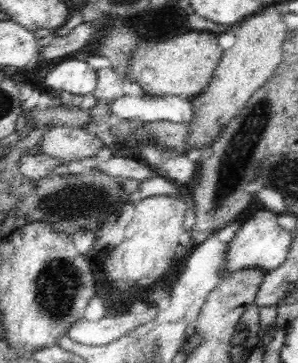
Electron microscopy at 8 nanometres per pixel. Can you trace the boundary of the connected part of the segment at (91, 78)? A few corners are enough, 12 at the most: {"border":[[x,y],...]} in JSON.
{"border":[[67,58],[44,78],[50,92],[93,94],[97,71]]}

